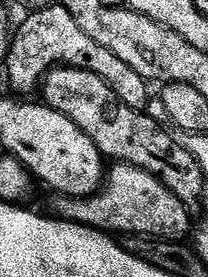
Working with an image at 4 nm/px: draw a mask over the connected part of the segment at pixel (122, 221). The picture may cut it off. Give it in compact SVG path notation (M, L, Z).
M115 163L112 168L106 172L103 185L95 194L83 199L52 198L50 214L67 223L80 223L83 227L105 231L115 237L141 235L151 241L168 239L178 243L192 234L192 212L177 201L173 192L153 177L153 173L145 173L128 163Z

